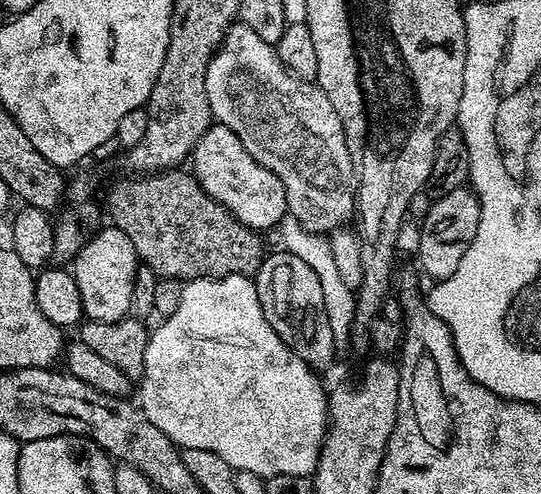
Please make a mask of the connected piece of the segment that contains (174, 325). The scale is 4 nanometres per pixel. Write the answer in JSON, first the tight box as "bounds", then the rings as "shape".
{"bounds":[138,276,329,478],"shape":[[[207,276],[204,280],[190,280],[184,284],[182,290],[182,302],[178,302],[178,310],[174,314],[163,317],[157,328],[151,329],[146,346],[146,362],[144,363],[144,375],[138,381],[138,403],[140,409],[170,438],[175,442],[177,448],[183,450],[210,450],[210,454],[218,454],[222,462],[226,462],[237,473],[249,472],[252,476],[267,478],[270,476],[311,477],[316,471],[320,461],[320,451],[324,445],[324,435],[328,433],[328,398],[329,393],[324,392],[324,384],[319,380],[317,369],[303,361],[302,358],[290,349],[286,342],[282,342],[278,334],[266,320],[262,312],[262,305],[258,300],[253,277],[250,276]]]}

